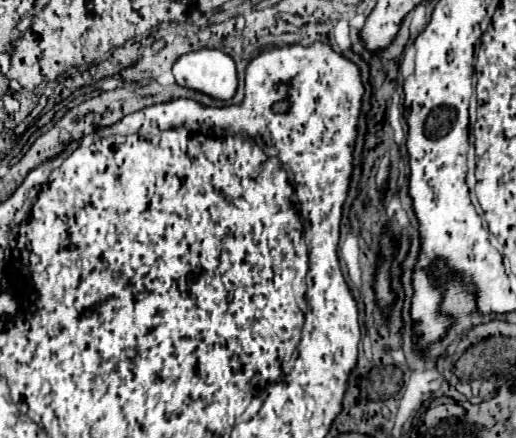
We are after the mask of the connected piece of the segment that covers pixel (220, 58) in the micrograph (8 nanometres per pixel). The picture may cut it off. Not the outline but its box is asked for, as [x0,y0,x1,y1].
[173,48,237,100]

